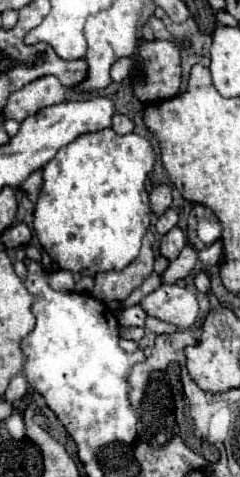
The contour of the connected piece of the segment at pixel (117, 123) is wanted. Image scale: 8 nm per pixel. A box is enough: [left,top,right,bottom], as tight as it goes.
[111,115,133,135]

